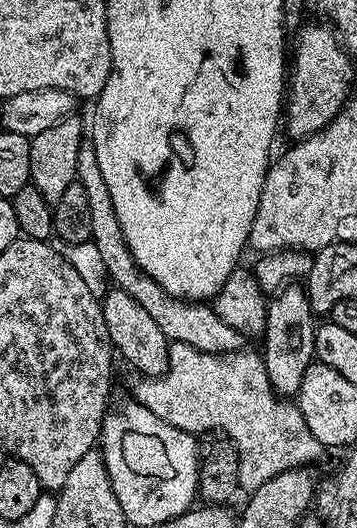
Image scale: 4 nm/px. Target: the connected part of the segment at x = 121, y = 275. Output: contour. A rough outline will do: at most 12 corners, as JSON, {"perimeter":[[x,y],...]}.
{"perimeter":[[93,140],[76,155],[90,241],[108,276],[167,341],[234,353],[244,335],[209,304],[174,297],[138,266]]}

